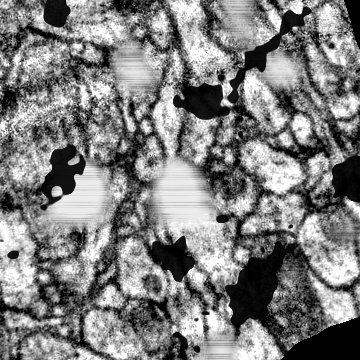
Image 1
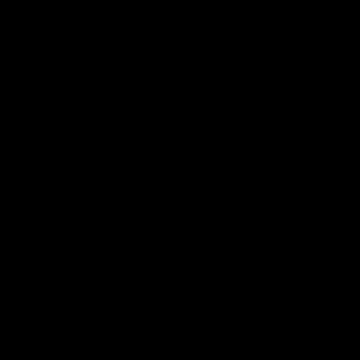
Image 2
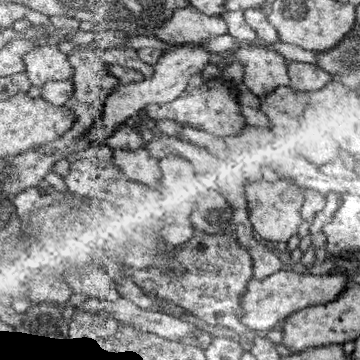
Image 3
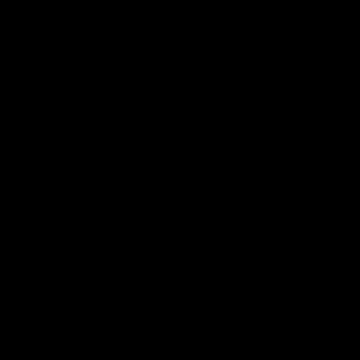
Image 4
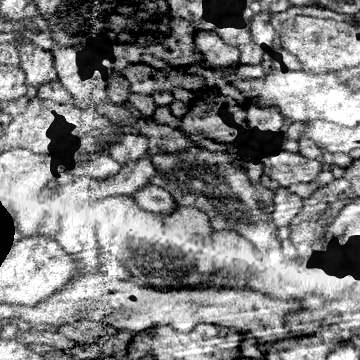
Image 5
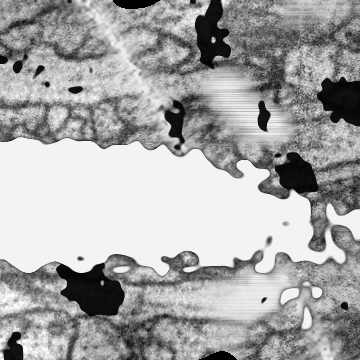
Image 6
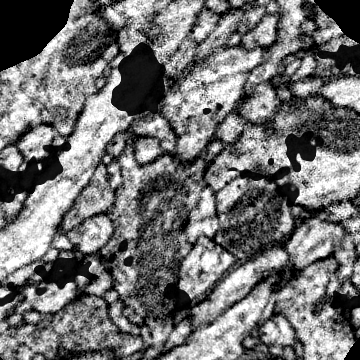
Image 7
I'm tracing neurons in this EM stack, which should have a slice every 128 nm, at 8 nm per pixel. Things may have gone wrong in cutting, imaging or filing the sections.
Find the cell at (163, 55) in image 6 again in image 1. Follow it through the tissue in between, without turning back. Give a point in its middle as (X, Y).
(259, 102)

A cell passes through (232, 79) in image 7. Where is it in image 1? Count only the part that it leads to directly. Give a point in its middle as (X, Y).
(75, 4)

